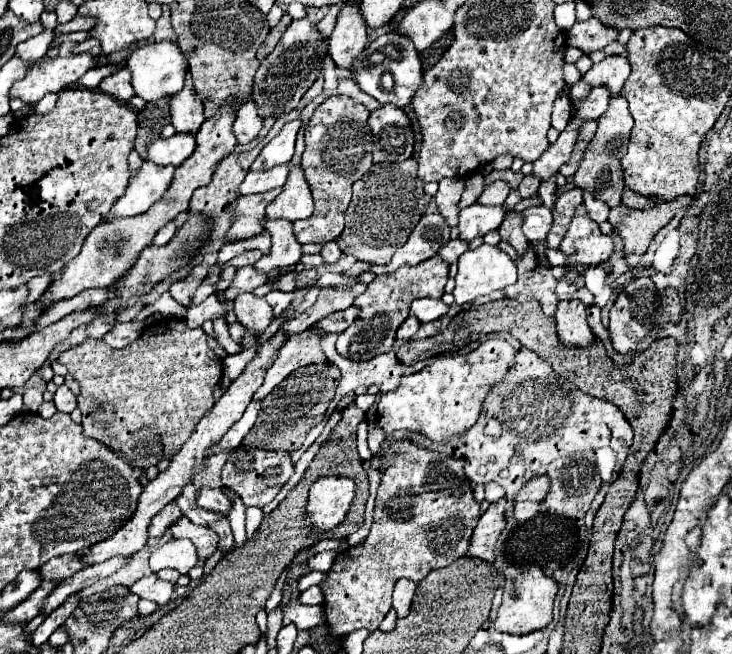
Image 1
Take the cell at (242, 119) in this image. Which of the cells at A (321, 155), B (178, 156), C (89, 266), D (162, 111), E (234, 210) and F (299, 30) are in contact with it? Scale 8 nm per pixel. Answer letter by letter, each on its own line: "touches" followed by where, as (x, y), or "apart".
A: apart
B: apart
C: touches (233, 125)
D: apart
E: apart
F: touches (256, 108)

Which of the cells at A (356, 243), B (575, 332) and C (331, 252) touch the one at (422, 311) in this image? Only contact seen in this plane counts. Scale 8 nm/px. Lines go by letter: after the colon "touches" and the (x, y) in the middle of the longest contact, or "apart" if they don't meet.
A: apart
B: apart
C: apart

